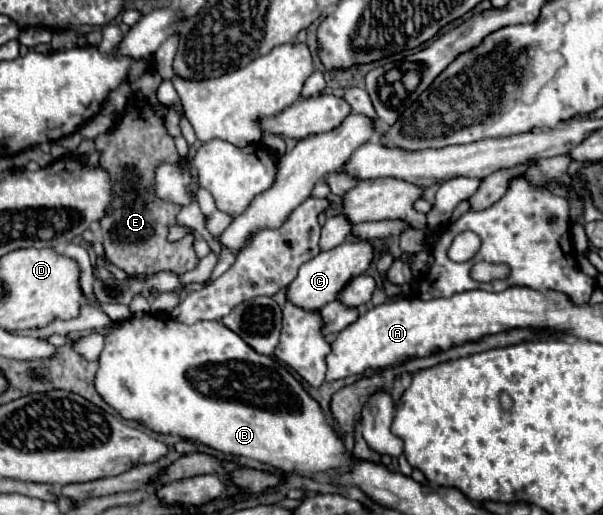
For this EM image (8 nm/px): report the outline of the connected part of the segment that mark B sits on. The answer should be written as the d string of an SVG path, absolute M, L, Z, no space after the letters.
M145 314L143 318L129 318L123 320L119 324L119 328L115 328L107 338L105 338L105 348L101 352L99 358L99 370L95 376L95 390L99 392L99 396L111 406L115 408L125 420L135 420L141 422L143 426L147 426L153 432L159 434L171 434L171 436L179 436L185 440L195 440L201 444L211 446L217 452L225 452L225 454L233 454L233 456L245 456L245 458L253 458L265 464L275 466L281 472L309 472L309 474L317 474L317 472L327 472L331 474L337 468L343 468L347 452L343 446L343 440L339 438L339 434L335 432L333 426L329 426L325 422L325 416L319 408L319 404L303 390L303 386L295 380L295 376L287 370L285 364L279 364L279 360L257 354L251 346L247 346L235 332L231 332L227 326L223 326L221 322L213 320L213 322L195 322L193 326L187 324L179 324L177 320L169 318L169 316L151 316Z

